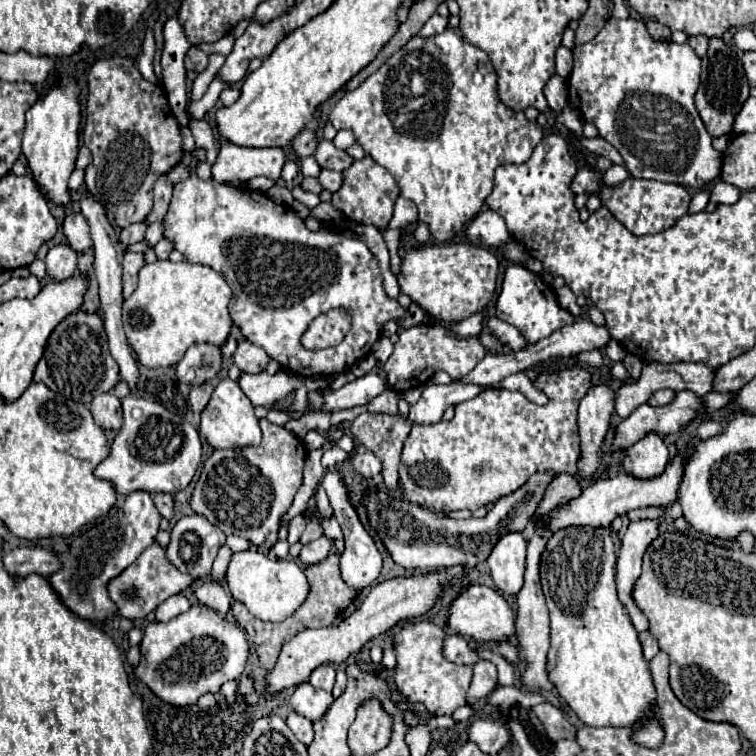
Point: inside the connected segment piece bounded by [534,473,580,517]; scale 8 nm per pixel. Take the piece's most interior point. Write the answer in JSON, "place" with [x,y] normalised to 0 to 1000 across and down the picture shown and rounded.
{"place":[746,643]}

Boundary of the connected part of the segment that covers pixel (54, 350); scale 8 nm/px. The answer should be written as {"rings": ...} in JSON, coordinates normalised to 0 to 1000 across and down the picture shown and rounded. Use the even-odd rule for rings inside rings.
{"rings":[[[108,411],[90,417],[69,438],[61,464],[45,491],[45,504],[58,507],[71,520],[111,536],[119,536],[119,530],[127,522],[146,517],[156,504],[156,480],[148,475],[143,464],[143,448],[138,440],[135,419],[130,414],[116,417]]]}

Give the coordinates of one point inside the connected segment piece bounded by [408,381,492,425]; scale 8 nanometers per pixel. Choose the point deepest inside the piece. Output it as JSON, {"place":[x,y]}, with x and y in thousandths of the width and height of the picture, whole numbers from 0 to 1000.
{"place":[575,526]}

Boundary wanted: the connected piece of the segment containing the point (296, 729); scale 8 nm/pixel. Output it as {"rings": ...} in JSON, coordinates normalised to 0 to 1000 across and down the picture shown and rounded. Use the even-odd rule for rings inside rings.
{"rings":[[[384,943],[378,948],[378,956],[381,962],[386,964],[386,970],[402,983],[402,985],[410,985],[413,978],[415,978],[415,970],[413,970],[413,954],[410,951],[402,951],[399,946],[394,943]]]}

